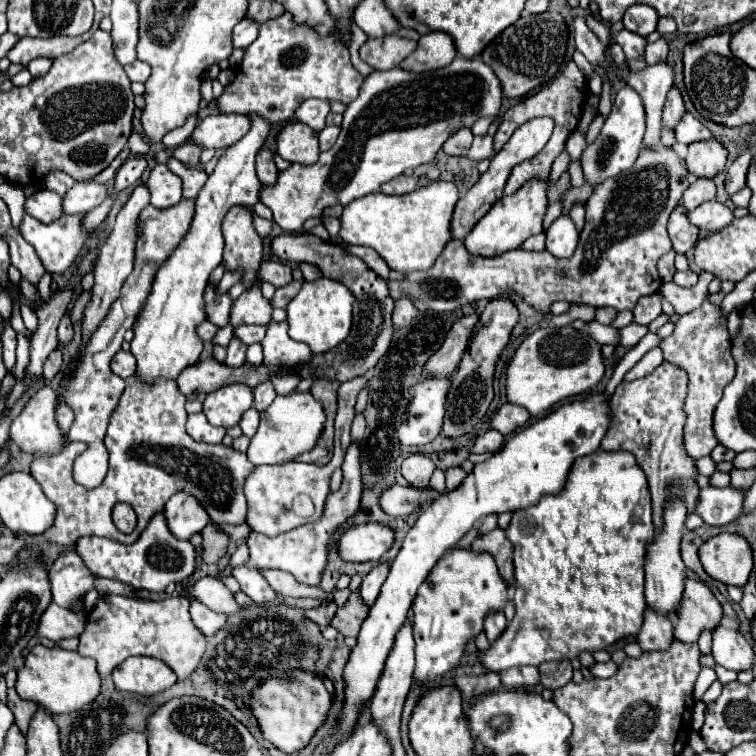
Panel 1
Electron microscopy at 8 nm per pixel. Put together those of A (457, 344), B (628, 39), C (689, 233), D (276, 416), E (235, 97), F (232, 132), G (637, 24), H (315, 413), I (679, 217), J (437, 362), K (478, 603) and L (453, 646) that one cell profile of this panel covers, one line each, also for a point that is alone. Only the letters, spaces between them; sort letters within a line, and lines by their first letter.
A J
B
C I
D H
E
F
G
K L

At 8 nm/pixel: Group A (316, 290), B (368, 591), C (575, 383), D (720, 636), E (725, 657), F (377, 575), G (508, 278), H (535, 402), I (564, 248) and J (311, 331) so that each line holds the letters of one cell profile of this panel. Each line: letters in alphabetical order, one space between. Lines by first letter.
A J
B F
C H
D E
G
I

